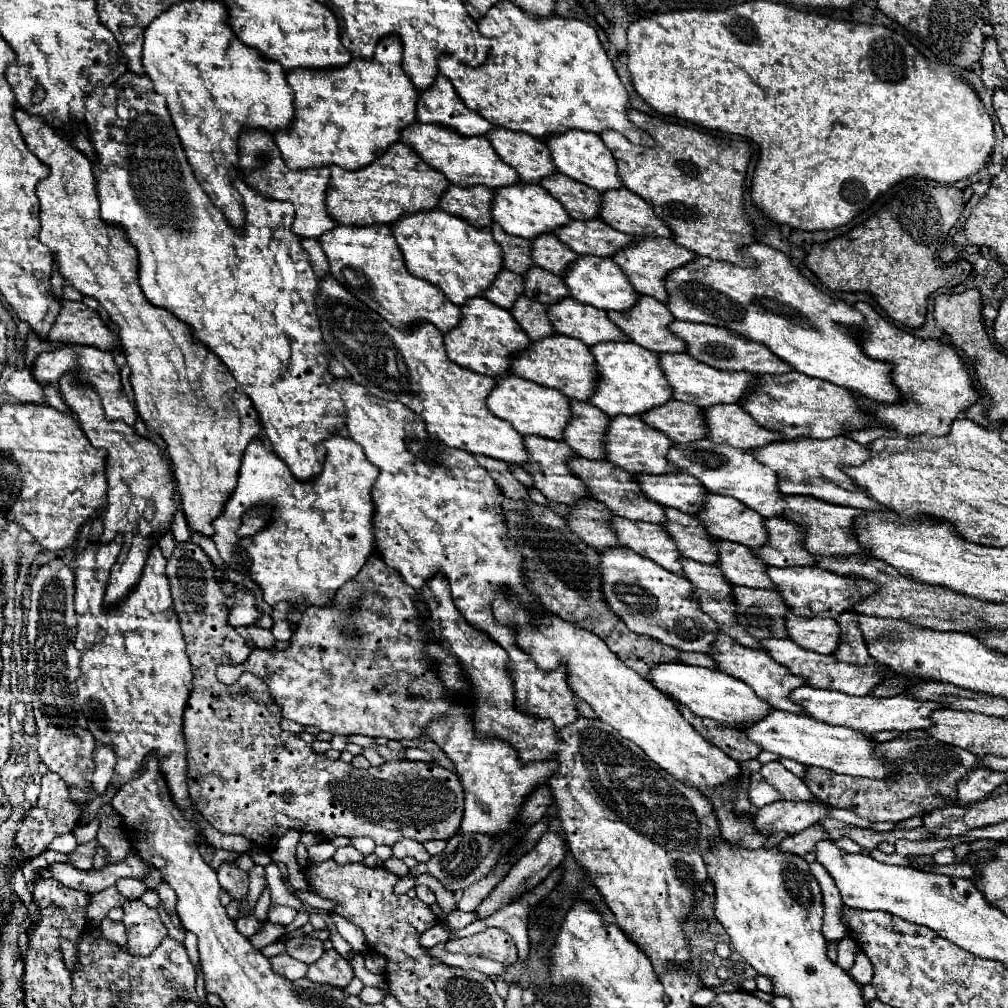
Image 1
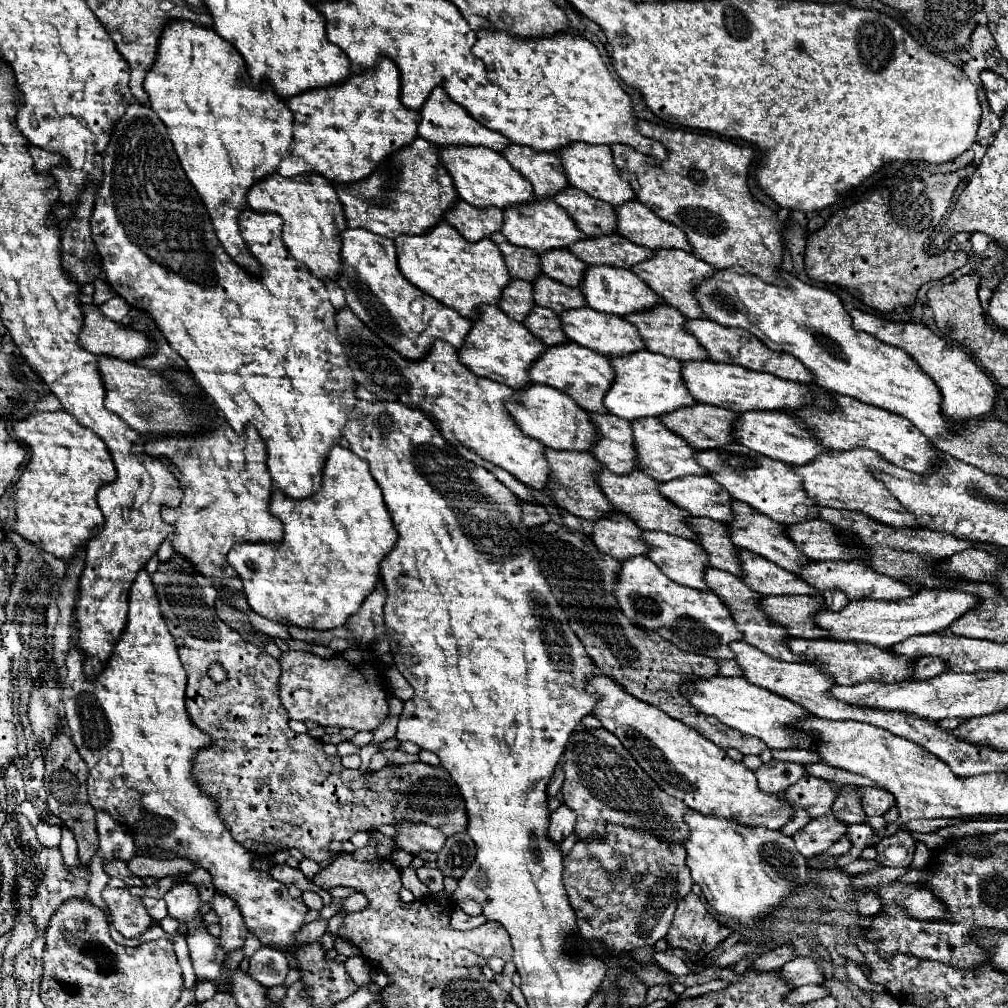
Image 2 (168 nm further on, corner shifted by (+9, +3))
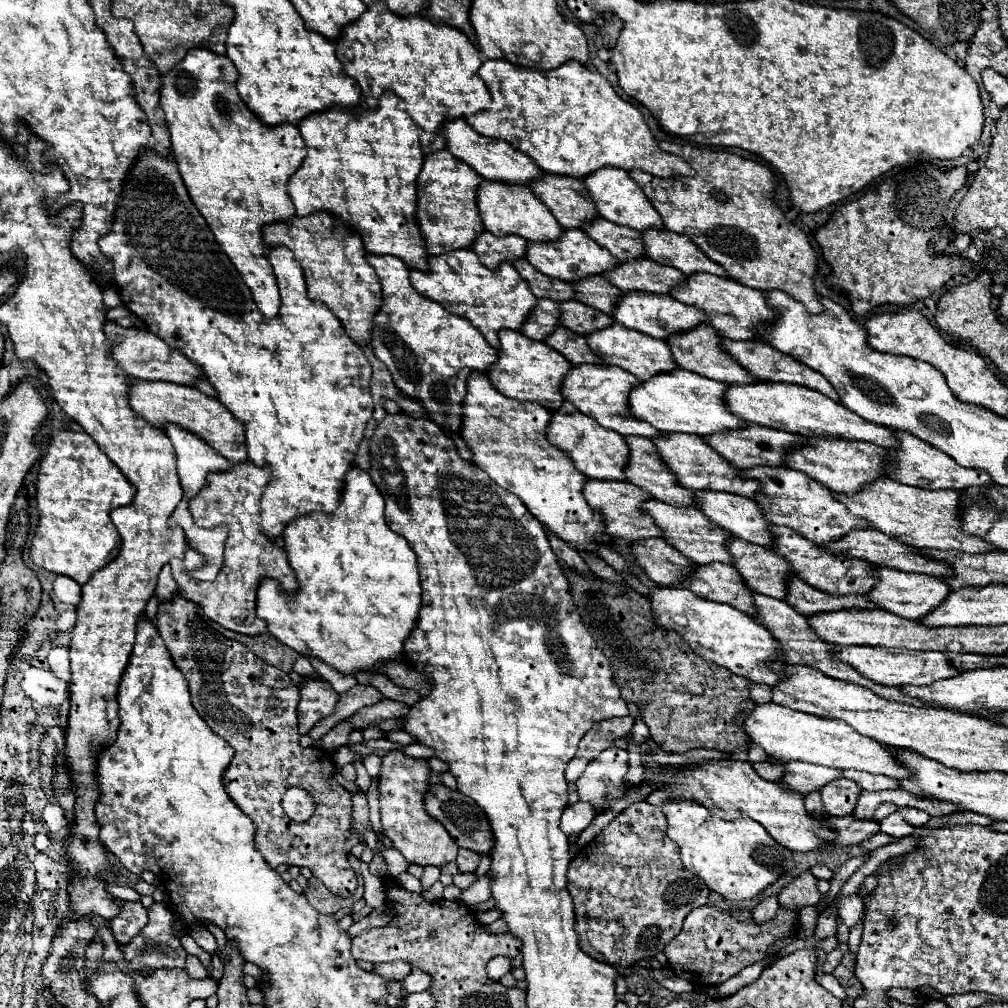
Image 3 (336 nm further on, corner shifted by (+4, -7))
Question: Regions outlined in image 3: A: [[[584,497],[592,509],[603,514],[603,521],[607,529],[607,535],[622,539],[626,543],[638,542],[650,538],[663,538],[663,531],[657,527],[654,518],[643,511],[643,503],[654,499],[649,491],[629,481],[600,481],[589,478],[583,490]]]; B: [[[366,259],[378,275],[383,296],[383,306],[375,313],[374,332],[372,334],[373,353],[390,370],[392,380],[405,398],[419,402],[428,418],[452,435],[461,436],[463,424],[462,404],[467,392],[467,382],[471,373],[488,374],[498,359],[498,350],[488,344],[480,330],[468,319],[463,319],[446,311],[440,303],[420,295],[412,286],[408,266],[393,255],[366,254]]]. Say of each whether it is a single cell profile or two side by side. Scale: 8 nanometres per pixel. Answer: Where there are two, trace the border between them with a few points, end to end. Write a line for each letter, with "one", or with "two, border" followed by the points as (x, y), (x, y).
A: one
B: one

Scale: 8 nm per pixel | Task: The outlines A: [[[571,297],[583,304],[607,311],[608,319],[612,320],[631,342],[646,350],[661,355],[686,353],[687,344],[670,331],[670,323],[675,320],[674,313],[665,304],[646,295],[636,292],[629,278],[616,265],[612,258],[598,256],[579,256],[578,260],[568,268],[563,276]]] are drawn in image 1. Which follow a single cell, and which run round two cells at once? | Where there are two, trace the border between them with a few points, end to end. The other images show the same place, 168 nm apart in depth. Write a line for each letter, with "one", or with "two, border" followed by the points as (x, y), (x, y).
A: two, border (640, 294), (635, 303), (628, 309), (607, 311)

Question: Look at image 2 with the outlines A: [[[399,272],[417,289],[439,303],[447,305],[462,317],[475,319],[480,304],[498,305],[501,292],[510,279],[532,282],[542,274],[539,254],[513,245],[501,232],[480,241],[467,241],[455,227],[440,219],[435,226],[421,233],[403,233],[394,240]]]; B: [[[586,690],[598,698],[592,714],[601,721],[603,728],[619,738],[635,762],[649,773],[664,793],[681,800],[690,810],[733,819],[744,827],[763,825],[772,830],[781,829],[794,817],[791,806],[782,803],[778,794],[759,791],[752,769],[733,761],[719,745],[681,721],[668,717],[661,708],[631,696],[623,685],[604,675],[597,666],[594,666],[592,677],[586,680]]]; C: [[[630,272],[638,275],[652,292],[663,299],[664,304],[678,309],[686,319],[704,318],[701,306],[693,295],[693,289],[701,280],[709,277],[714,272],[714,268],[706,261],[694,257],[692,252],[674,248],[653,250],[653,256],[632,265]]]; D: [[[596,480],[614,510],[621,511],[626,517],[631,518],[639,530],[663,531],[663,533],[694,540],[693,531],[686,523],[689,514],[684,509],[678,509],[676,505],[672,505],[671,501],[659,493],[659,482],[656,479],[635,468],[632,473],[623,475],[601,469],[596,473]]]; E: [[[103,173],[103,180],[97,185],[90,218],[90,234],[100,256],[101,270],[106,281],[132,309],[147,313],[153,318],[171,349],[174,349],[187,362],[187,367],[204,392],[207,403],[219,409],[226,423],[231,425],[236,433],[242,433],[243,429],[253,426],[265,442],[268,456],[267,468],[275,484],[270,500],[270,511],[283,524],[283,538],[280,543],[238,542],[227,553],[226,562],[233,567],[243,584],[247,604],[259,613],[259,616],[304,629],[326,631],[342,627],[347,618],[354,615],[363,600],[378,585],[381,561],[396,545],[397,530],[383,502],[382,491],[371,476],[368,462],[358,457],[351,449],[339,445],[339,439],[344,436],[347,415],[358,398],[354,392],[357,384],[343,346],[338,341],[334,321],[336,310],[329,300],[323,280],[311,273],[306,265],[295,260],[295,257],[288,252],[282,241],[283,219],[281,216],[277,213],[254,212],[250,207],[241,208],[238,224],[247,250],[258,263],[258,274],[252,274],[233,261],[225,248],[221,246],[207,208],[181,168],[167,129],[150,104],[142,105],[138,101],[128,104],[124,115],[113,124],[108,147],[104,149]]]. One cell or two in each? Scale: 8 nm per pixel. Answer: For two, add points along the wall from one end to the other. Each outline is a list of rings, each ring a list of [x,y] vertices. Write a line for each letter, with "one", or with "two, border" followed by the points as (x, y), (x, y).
A: two, border (490, 237), (500, 250), (508, 274), (512, 277)
B: one
C: one
D: one
E: two, border (338, 444), (326, 454), (320, 486), (313, 494), (293, 498), (275, 485)

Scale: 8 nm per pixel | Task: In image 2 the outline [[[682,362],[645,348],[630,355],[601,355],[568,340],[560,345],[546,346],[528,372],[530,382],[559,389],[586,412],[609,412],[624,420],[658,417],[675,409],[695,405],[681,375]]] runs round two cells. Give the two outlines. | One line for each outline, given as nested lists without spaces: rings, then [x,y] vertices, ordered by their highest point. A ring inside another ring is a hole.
[[[568,340],[560,345],[546,346],[538,359],[531,364],[528,372],[530,382],[545,384],[559,389],[586,412],[606,414],[603,397],[614,379],[614,372],[608,356],[587,349]]]
[[[645,348],[630,355],[608,356],[614,379],[603,397],[603,406],[611,415],[624,420],[642,420],[647,416],[658,417],[675,409],[695,405],[694,397],[686,388],[681,375],[682,362],[666,355],[652,353]]]

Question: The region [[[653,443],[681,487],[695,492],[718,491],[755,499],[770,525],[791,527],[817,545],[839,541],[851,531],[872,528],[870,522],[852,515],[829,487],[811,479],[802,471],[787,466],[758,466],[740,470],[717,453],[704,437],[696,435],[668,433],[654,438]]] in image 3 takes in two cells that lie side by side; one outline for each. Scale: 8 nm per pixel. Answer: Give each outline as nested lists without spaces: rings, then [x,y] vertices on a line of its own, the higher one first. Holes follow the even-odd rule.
[[[665,434],[653,439],[657,451],[661,453],[662,459],[676,476],[678,484],[692,491],[718,491],[722,493],[733,493],[747,499],[754,499],[760,482],[756,479],[741,478],[741,470],[726,461],[720,453],[708,444],[704,437],[689,434]]]
[[[758,466],[741,470],[741,478],[756,479],[756,482],[760,482],[761,488],[754,499],[770,525],[791,527],[817,545],[824,546],[839,541],[851,531],[872,528],[870,522],[852,515],[846,505],[836,499],[835,492],[829,487],[811,479],[802,471],[795,471],[787,466]]]

